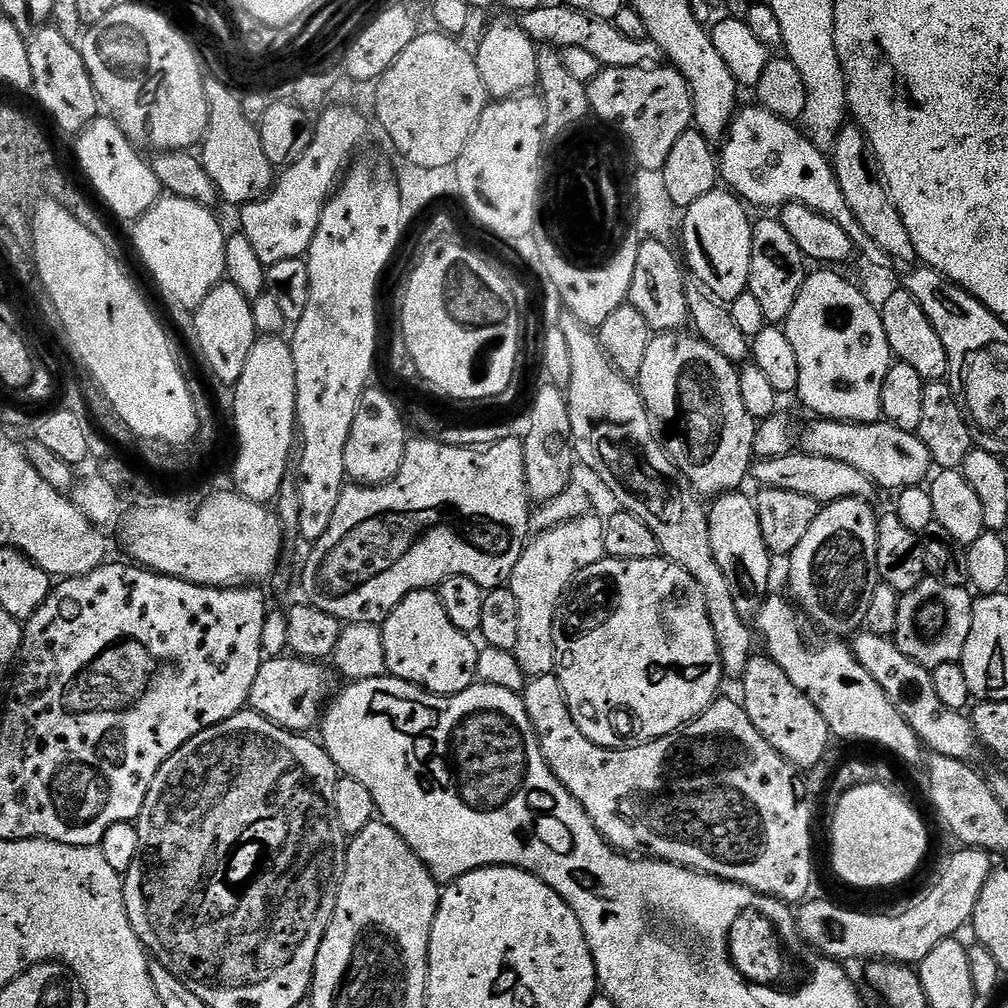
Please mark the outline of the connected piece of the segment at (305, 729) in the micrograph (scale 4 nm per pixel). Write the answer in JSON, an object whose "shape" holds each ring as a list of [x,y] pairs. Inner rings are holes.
{"shape":[[[287,658],[288,660],[265,659],[258,670],[258,678],[254,678],[254,686],[250,690],[248,699],[251,711],[265,716],[271,724],[277,724],[279,728],[285,728],[287,732],[297,734],[308,734],[321,723],[322,717],[334,696],[332,688],[333,673],[323,663],[299,658]]]}

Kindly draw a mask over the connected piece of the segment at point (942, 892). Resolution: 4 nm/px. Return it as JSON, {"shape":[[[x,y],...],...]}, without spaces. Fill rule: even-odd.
{"shape":[[[960,846],[957,849],[953,856],[945,858],[940,877],[905,912],[896,912],[893,916],[867,916],[864,912],[839,908],[828,900],[809,899],[798,912],[799,935],[804,935],[809,949],[837,962],[864,960],[919,966],[930,950],[969,927],[978,898],[994,867],[993,857],[981,848]]]}

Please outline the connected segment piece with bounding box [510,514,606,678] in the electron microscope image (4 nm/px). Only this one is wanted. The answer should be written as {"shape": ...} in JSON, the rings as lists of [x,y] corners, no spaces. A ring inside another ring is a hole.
{"shape":[[[596,514],[580,516],[577,520],[559,524],[557,528],[549,528],[525,547],[510,581],[512,593],[518,601],[516,661],[518,666],[522,666],[525,677],[551,676],[555,673],[554,618],[560,601],[571,588],[576,575],[605,559],[605,556],[604,520]]]}

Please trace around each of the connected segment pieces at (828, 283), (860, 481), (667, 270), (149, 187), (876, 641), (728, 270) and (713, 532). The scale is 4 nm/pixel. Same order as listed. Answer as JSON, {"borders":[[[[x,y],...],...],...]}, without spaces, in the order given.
{"borders":[[[[816,270],[806,278],[806,282],[802,286],[802,290],[798,294],[798,302],[794,302],[794,310],[790,310],[788,319],[784,321],[782,327],[784,333],[790,338],[790,346],[794,346],[794,354],[798,354],[798,386],[795,395],[800,396],[800,400],[813,413],[816,418],[825,420],[844,420],[847,424],[875,424],[882,416],[882,382],[886,382],[886,374],[892,368],[894,357],[888,339],[886,338],[886,330],[882,326],[882,318],[880,317],[880,308],[872,305],[868,301],[868,296],[860,288],[855,288],[848,280],[843,280],[836,270]]],[[[794,450],[789,456],[774,458],[773,460],[760,460],[751,469],[751,479],[757,480],[761,489],[790,490],[798,494],[806,494],[806,498],[814,498],[821,505],[833,504],[836,500],[865,500],[869,499],[874,486],[866,478],[866,474],[858,474],[846,462],[834,462],[830,458],[808,456],[802,450]]],[[[654,240],[643,241],[641,248],[638,250],[638,258],[635,259],[634,278],[633,282],[630,283],[630,290],[627,299],[627,303],[632,304],[634,306],[634,310],[638,310],[638,314],[642,314],[642,318],[646,318],[646,322],[648,323],[649,326],[652,327],[653,333],[656,334],[659,334],[661,332],[674,332],[683,329],[685,325],[689,323],[688,307],[686,306],[686,268],[685,265],[682,263],[681,257],[677,255],[677,253],[676,257],[675,254],[672,253],[671,250],[668,248],[670,248],[669,245],[662,241],[654,241]]],[[[97,118],[75,140],[76,160],[85,178],[118,219],[135,222],[162,199],[158,174],[154,174],[151,163],[143,160],[136,146],[124,137],[124,131],[116,125],[115,120]]],[[[867,630],[851,637],[850,647],[862,670],[866,670],[866,674],[870,674],[870,678],[882,686],[882,694],[890,698],[890,706],[894,706],[894,710],[906,718],[906,726],[914,730],[921,745],[927,751],[929,748],[929,753],[965,762],[973,759],[971,756],[978,752],[978,741],[972,729],[972,721],[964,712],[952,712],[942,706],[938,693],[934,691],[929,669],[906,658],[906,654],[898,650],[895,639]]],[[[717,190],[706,194],[706,198],[698,198],[682,216],[683,259],[691,275],[710,286],[725,302],[738,299],[748,290],[753,221],[748,220],[747,210],[739,196],[728,190]]],[[[740,490],[726,492],[711,501],[712,508],[710,504],[707,509],[710,550],[714,550],[718,567],[722,569],[722,574],[726,574],[726,582],[730,582],[730,594],[734,594],[738,614],[754,618],[770,595],[768,579],[772,576],[774,557],[762,538],[756,501],[751,495],[743,496],[742,493]]]]}

